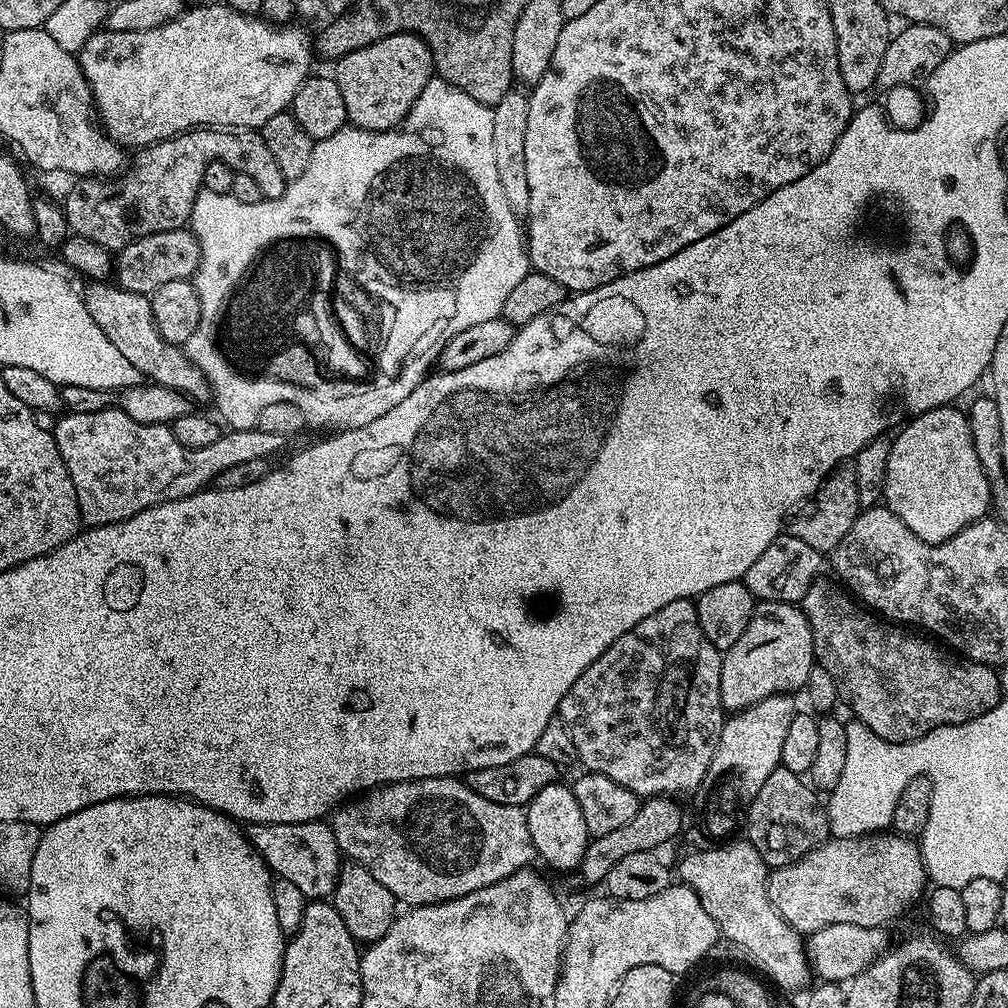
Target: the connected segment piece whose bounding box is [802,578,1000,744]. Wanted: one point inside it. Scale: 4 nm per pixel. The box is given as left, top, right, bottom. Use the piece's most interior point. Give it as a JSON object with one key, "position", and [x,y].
{"position":[900,685]}

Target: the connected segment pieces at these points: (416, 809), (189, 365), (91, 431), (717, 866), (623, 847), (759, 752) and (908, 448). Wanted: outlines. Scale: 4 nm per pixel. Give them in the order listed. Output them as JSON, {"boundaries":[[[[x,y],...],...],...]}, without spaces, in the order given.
{"boundaries":[[[[455,776],[381,784],[341,803],[331,813],[330,823],[341,853],[349,861],[366,866],[404,906],[440,904],[482,890],[510,874],[525,871],[531,865],[528,863],[537,859],[534,842],[530,842],[527,811],[521,806],[490,802]]],[[[92,282],[87,286],[88,289],[83,289],[82,299],[90,318],[94,318],[94,326],[110,338],[111,344],[126,357],[126,362],[140,371],[141,377],[178,390],[192,402],[212,396],[208,379],[194,362],[190,362],[187,351],[181,345],[167,344],[162,334],[158,334],[152,301],[147,295],[131,292],[112,282]]],[[[118,406],[94,410],[90,414],[68,412],[57,422],[54,435],[58,454],[62,454],[62,462],[70,474],[70,482],[74,482],[80,519],[88,526],[117,524],[162,502],[174,502],[193,496],[194,493],[209,487],[220,477],[222,470],[230,470],[230,466],[239,466],[253,458],[275,457],[275,452],[286,444],[285,437],[266,434],[266,430],[255,427],[225,431],[218,438],[218,442],[210,442],[210,446],[182,446],[182,442],[174,438],[169,425],[134,422],[134,418],[130,418],[130,414],[126,414]]],[[[743,839],[735,840],[688,850],[692,852],[680,860],[679,879],[698,894],[702,910],[714,918],[720,928],[720,936],[728,939],[734,947],[741,948],[761,977],[769,976],[777,984],[772,983],[777,989],[785,988],[788,992],[807,989],[810,965],[805,937],[791,928],[768,900],[770,869],[758,850]]],[[[667,796],[645,799],[634,814],[634,818],[630,818],[630,822],[626,822],[626,826],[622,826],[618,830],[610,830],[610,834],[591,837],[578,869],[581,882],[597,884],[597,886],[603,885],[610,870],[614,870],[618,858],[626,858],[626,854],[638,854],[659,849],[659,844],[674,839],[680,832],[680,808],[676,804],[679,803]]],[[[788,694],[762,698],[762,702],[754,702],[754,706],[731,713],[722,726],[722,734],[714,750],[716,764],[710,764],[708,768],[724,772],[724,768],[731,766],[732,772],[740,776],[740,784],[744,784],[744,796],[751,800],[758,794],[758,790],[762,790],[766,778],[770,778],[770,774],[781,767],[782,745],[790,722],[798,711],[798,705],[792,700],[795,699]]],[[[945,406],[926,410],[921,416],[911,417],[896,434],[892,440],[890,462],[886,462],[882,500],[895,516],[902,518],[902,522],[910,526],[914,534],[918,534],[918,538],[922,538],[922,542],[946,542],[966,526],[989,515],[992,508],[992,491],[982,470],[982,462],[978,462],[978,453],[974,450],[970,422],[961,409],[959,412],[956,406]]]]}

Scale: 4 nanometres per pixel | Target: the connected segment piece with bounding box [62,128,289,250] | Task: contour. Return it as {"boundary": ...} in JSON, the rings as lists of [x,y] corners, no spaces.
{"boundary":[[[194,128],[191,132],[183,132],[171,136],[157,144],[150,144],[139,149],[131,157],[130,163],[119,174],[111,178],[80,178],[62,200],[62,207],[68,219],[69,229],[75,235],[88,238],[98,246],[109,250],[121,250],[127,244],[148,234],[159,231],[172,231],[184,228],[189,223],[196,195],[204,187],[204,174],[210,162],[226,162],[235,173],[250,175],[258,182],[263,199],[278,199],[286,190],[289,181],[285,180],[282,170],[278,170],[278,162],[274,162],[266,142],[256,130],[229,130],[226,128]]]}

